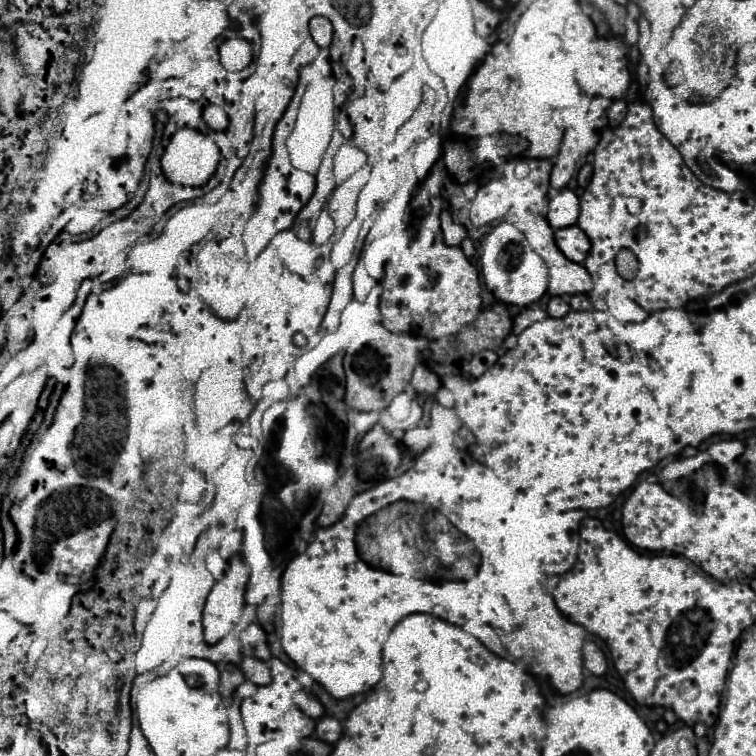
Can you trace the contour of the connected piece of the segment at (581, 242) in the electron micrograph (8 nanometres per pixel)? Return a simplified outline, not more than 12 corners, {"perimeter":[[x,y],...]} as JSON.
{"perimeter":[[578,226],[554,230],[554,242],[572,262],[584,262],[590,242]]}

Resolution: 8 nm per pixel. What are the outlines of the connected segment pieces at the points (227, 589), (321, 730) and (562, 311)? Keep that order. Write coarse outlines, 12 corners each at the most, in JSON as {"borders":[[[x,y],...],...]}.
{"borders":[[[232,564],[204,606],[204,638],[218,642],[244,610],[248,570]],[[332,716],[320,718],[316,738],[338,742],[344,734],[342,724]],[[552,296],[548,316],[562,318],[570,312],[566,298]]]}

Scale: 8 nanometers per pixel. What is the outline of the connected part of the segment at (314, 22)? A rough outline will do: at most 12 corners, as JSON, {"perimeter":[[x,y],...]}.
{"perimeter":[[316,16],[309,23],[310,34],[320,46],[332,44],[330,21]]}

